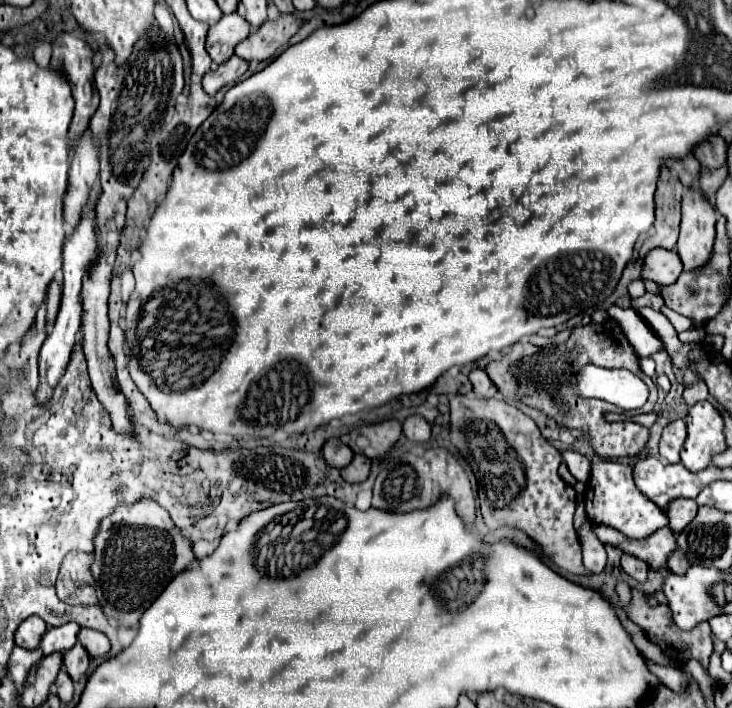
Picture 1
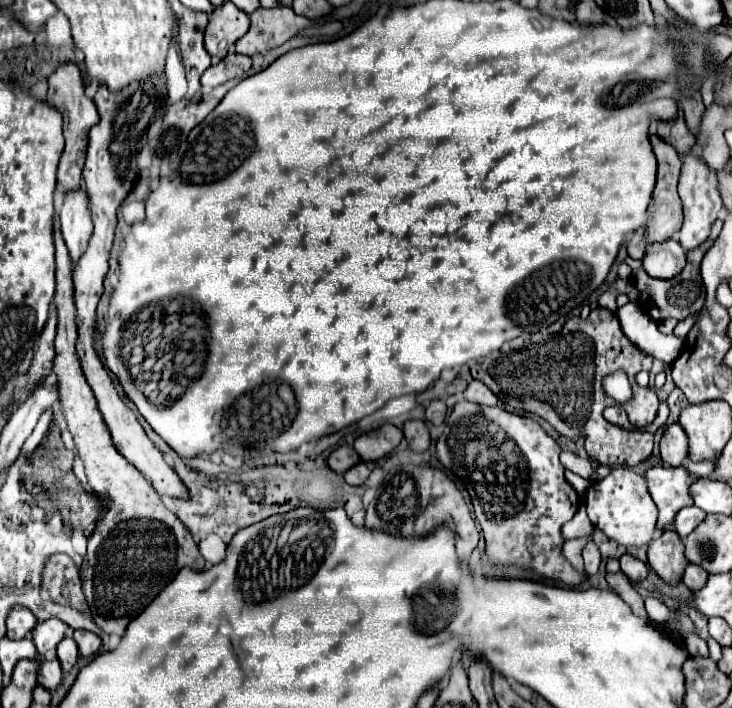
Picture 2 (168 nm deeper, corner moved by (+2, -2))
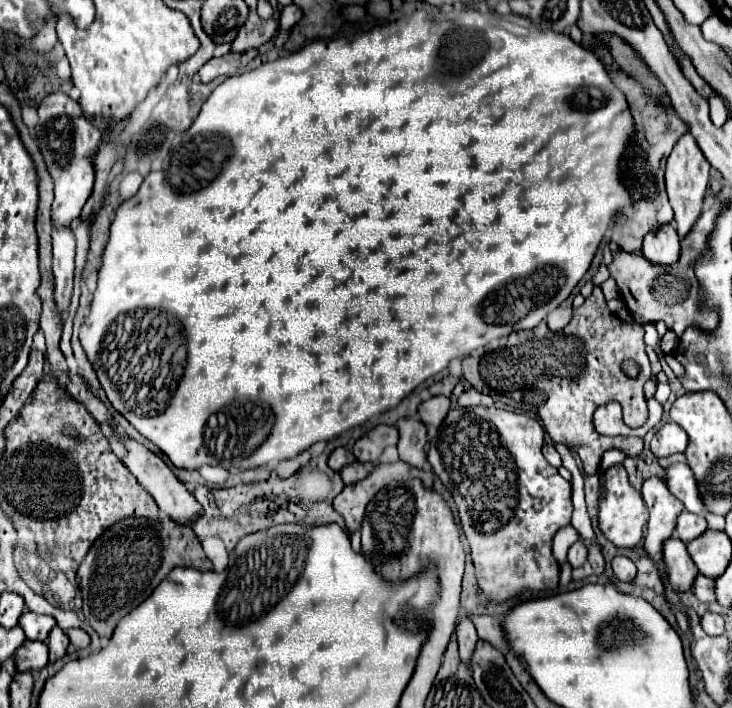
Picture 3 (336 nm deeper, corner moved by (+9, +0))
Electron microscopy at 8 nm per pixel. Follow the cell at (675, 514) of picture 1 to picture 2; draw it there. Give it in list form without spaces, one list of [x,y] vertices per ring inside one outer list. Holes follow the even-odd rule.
[[[688,506],[688,508],[682,508],[676,516],[676,522],[674,522],[674,530],[680,534],[680,538],[686,538],[690,532],[696,530],[696,526],[700,524],[700,520],[704,520],[706,514],[700,512],[700,508],[696,506]]]

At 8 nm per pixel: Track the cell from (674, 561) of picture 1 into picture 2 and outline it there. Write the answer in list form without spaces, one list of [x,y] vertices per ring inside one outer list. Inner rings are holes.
[[[688,564],[688,568],[686,568],[686,574],[684,574],[684,584],[692,590],[692,592],[696,592],[698,588],[704,588],[704,582],[708,580],[708,572],[704,570],[704,568],[700,568],[700,566],[696,566],[696,564]]]

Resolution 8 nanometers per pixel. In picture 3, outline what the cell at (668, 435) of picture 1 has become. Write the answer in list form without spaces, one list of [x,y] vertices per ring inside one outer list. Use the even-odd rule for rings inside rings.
[[[667,422],[651,440],[651,452],[655,458],[667,458],[677,452],[685,452],[687,448],[687,434],[675,422]]]

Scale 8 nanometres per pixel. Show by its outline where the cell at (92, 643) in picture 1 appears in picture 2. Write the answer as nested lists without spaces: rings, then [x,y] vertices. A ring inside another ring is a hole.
[[[74,630],[74,640],[78,644],[78,650],[84,658],[94,656],[100,648],[100,638],[88,630]]]

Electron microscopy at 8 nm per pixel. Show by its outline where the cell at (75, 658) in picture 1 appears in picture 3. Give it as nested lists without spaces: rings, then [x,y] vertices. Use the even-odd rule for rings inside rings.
[[[55,626],[55,628],[51,630],[51,634],[49,634],[47,646],[49,646],[49,662],[53,664],[55,660],[59,660],[59,658],[63,658],[63,656],[67,654],[69,638],[67,638],[67,634],[65,634],[59,626]]]

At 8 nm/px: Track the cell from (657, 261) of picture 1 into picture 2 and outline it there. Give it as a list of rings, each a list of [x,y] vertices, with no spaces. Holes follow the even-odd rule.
[[[674,238],[666,240],[666,242],[650,244],[642,258],[642,268],[650,276],[664,278],[664,280],[680,274],[684,266],[686,266],[686,254],[684,254],[680,242]]]

